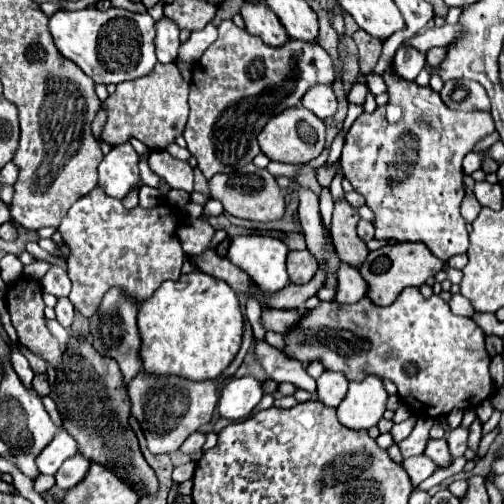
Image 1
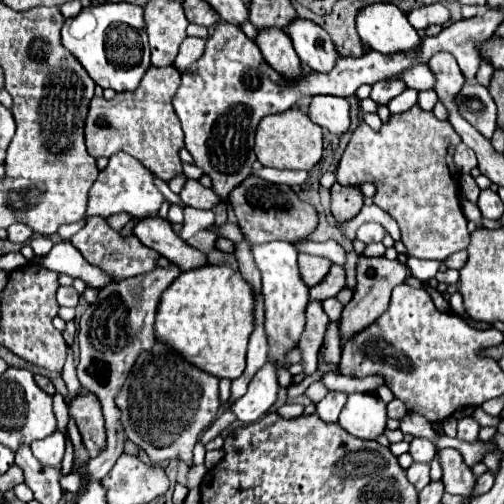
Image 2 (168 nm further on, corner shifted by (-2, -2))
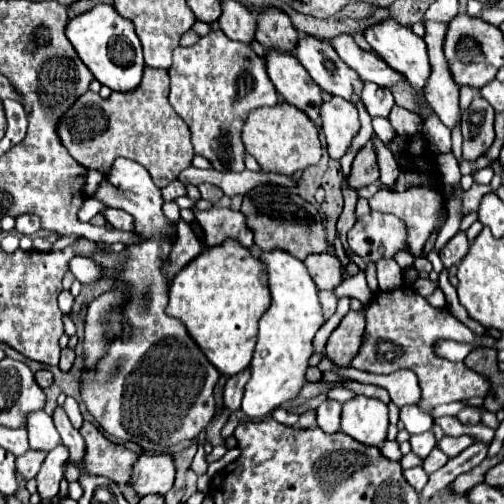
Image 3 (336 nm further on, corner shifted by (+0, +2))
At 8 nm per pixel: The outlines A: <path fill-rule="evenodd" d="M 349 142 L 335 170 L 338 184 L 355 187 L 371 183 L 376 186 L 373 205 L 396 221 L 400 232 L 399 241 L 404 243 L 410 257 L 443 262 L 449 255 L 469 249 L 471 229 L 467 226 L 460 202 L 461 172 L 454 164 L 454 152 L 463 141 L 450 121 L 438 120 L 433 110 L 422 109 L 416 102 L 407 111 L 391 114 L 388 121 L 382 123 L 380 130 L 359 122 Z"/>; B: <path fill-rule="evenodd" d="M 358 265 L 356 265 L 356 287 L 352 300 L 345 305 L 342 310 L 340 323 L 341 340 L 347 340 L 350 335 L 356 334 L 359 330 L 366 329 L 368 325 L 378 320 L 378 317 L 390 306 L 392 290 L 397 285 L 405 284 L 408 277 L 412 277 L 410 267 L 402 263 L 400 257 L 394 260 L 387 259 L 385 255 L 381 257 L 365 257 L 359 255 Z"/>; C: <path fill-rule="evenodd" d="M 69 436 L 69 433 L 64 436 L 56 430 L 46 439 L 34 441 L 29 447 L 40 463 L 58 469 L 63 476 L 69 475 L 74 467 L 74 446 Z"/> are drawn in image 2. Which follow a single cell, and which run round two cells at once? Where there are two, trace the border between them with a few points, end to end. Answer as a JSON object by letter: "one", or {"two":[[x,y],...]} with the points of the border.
{"A":"one","B":"one","C":{"two":[[64,436],[65,450],[61,457],[60,470]]}}

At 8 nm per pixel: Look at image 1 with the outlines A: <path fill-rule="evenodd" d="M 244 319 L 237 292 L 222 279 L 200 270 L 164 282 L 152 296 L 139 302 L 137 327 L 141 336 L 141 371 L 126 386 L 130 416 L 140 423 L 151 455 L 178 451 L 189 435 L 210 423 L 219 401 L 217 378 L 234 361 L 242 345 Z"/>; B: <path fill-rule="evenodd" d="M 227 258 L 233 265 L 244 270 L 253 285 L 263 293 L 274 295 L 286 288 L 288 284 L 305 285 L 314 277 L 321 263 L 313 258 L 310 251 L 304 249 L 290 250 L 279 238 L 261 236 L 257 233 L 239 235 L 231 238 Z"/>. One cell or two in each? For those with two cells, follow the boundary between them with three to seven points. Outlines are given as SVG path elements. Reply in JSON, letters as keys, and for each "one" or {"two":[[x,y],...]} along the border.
{"A":{"two":[[141,370],[143,369],[152,374],[174,374],[194,380],[216,380]]},"B":{"two":[[290,250],[286,255],[286,272],[291,283]]}}

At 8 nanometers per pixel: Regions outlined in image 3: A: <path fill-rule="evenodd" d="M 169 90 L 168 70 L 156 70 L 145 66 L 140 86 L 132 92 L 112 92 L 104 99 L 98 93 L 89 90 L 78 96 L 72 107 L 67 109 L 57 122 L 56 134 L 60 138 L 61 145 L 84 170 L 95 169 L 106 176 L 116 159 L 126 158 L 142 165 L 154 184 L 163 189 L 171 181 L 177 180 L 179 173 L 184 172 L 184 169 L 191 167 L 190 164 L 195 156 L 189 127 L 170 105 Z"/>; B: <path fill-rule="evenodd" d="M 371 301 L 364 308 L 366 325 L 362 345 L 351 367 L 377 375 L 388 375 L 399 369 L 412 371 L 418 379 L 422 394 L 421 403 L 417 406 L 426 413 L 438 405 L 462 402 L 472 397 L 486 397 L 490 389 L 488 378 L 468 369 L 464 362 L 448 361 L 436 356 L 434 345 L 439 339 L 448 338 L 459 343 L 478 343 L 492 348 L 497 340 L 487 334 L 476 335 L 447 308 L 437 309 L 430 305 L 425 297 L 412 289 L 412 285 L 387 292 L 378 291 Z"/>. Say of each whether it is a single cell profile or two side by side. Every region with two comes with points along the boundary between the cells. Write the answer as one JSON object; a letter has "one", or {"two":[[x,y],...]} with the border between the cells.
{"A":"one","B":"one"}

